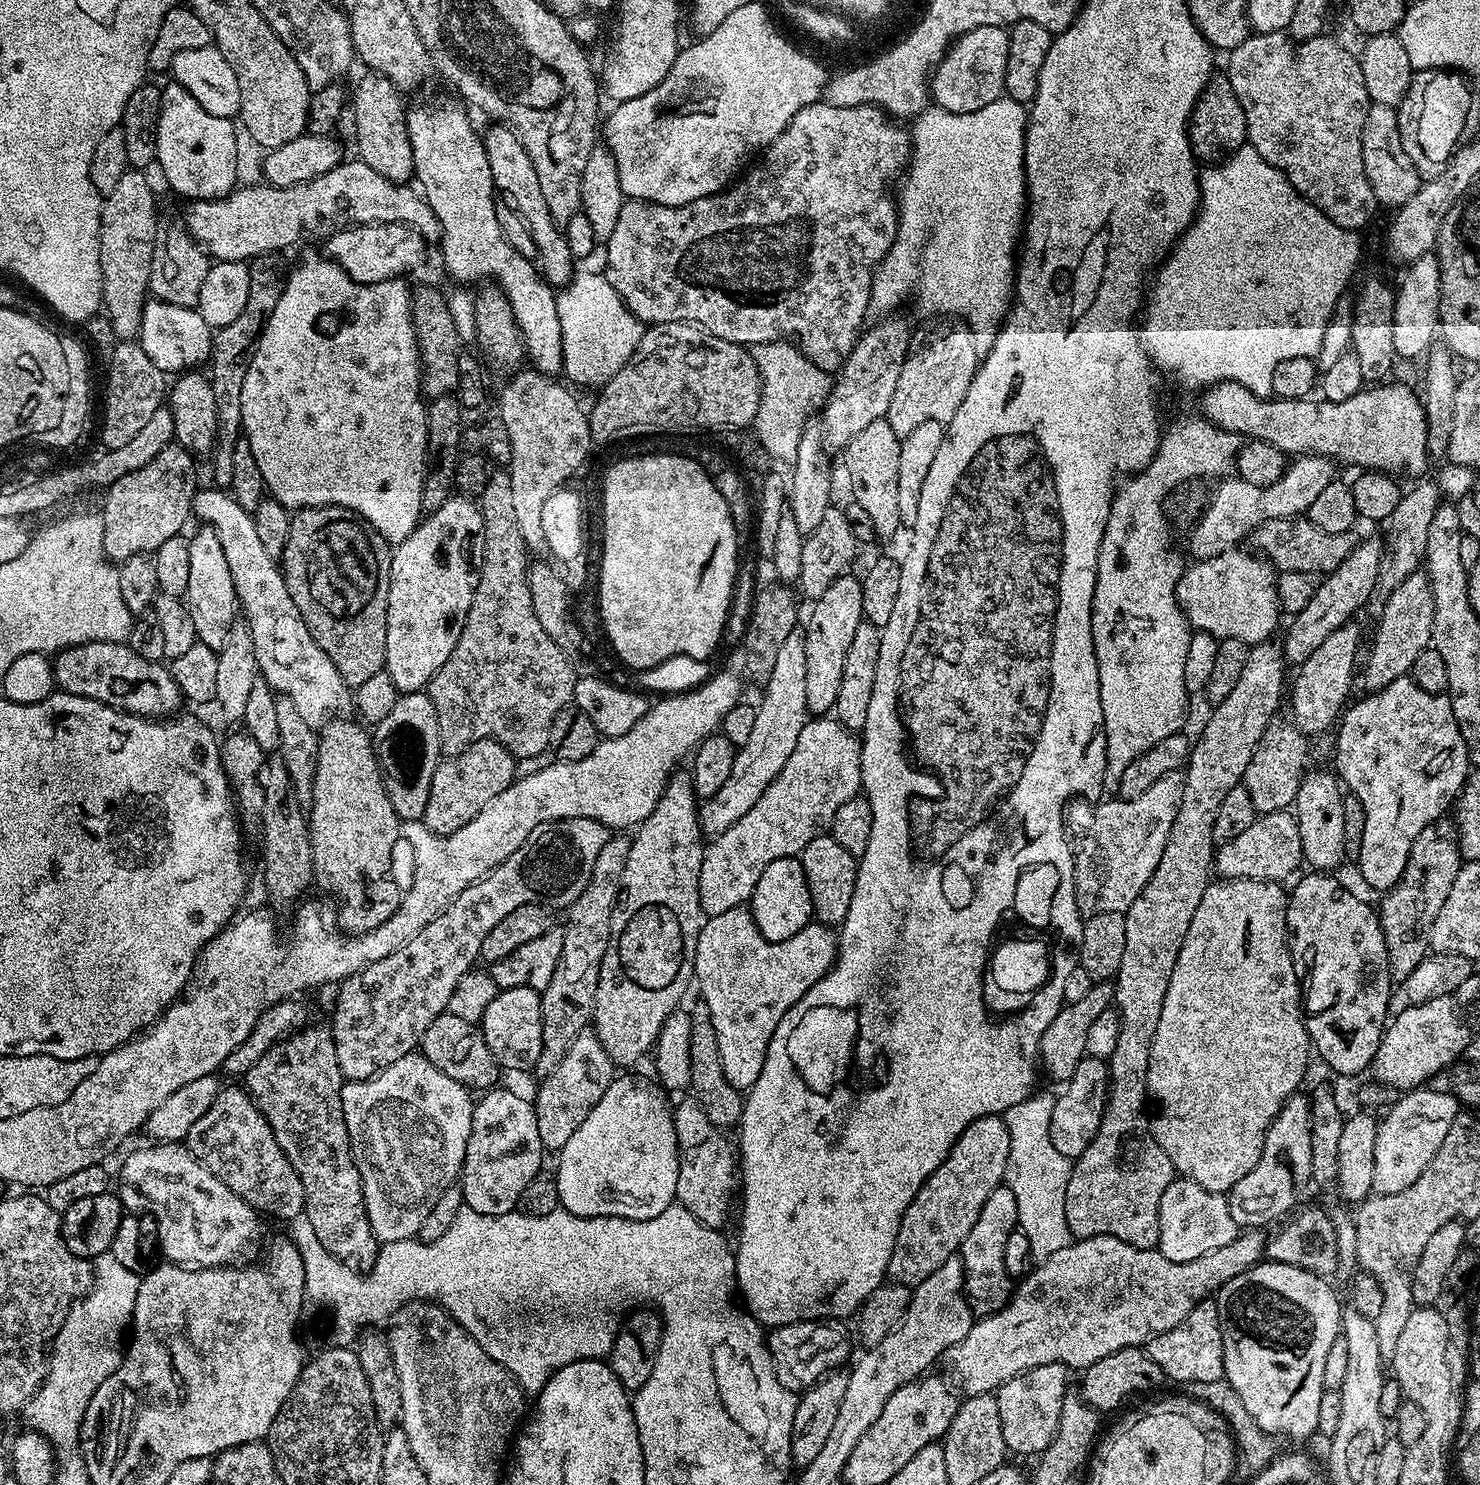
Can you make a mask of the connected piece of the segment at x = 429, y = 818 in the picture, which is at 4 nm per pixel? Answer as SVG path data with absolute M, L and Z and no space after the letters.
M494 739L476 740L462 754L441 759L430 782L430 798L426 802L423 824L439 836L448 836L470 822L502 790L512 785L518 776L518 760L506 746Z

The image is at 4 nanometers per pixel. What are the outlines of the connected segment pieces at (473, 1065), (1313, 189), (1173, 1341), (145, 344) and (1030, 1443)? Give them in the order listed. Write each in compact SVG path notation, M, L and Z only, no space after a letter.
M445 1010L441 1016L434 1018L420 1039L419 1051L442 1074L454 1078L469 1090L487 1090L501 1083L502 1069L500 1063L490 1054L490 1046L486 1046L486 1038L476 1024L466 1022L466 1018L458 1018L453 1012Z
M1284 32L1250 34L1238 47L1231 49L1227 56L1226 75L1230 86L1234 86L1234 94L1246 114L1247 143L1251 144L1254 150L1258 150L1258 154L1262 154L1262 158L1266 158L1266 162L1270 162L1270 166L1283 172L1284 177L1294 186L1294 190L1298 190L1298 194L1302 194L1311 204L1318 206L1318 210L1322 210L1322 214L1326 214L1326 218L1330 218L1330 222L1349 230L1361 230L1360 228L1366 227L1371 222L1372 215L1378 211L1378 205L1374 198L1374 190L1370 190L1366 170L1362 166L1362 130L1366 126L1366 114L1370 107L1370 101L1366 94L1366 82L1362 82L1359 59L1353 53L1351 56L1338 41L1331 40L1328 34L1321 34L1309 40L1295 41Z
M1215 1299L1198 1302L1190 1314L1178 1326L1157 1336L1151 1336L1146 1351L1158 1366L1162 1366L1169 1381L1177 1380L1181 1386L1194 1382L1218 1382L1224 1379L1224 1351L1222 1350L1222 1326L1218 1318Z
M149 299L140 310L140 335L138 343L146 350L146 358L165 374L179 374L195 369L212 354L213 329L196 308L183 308L167 304L164 300Z
M1062 1364L1034 1366L996 1389L994 1395L998 1402L998 1415L1002 1418L1002 1438L1009 1453L1021 1452L1024 1456L1035 1457L1056 1439L1064 1393L1069 1387L1068 1375L1069 1369Z

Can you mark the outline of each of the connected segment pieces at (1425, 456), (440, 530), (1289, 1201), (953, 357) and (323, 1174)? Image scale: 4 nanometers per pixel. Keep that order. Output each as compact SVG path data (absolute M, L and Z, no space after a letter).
M1226 380L1222 384L1211 385L1203 393L1203 396L1205 395L1203 415L1225 432L1235 432L1241 438L1265 440L1286 454L1324 456L1337 465L1357 464L1357 469L1360 470L1375 470L1389 474L1400 474L1403 468L1420 472L1430 463L1425 401L1420 396L1416 397L1414 389L1407 388L1404 384L1392 383L1384 382L1379 386L1365 387L1358 394L1354 394L1354 398L1346 398L1346 402L1330 402L1323 398L1307 400L1265 398L1254 395L1238 382Z
M453 494L449 496L438 510L427 513L416 525L416 529L401 544L392 548L392 565L390 566L390 590L388 591L388 605L386 606L386 658L384 659L385 669L394 678L394 686L400 693L419 692L427 689L432 683L434 674L442 670L446 658L454 654L454 646L464 629L464 620L468 616L468 611L472 605L472 596L476 593L476 587L480 581L480 570L484 567L484 515L480 509L479 503L475 499L469 498L463 494Z
M1297 1094L1284 1103L1275 1122L1268 1127L1264 1153L1258 1158L1254 1170L1250 1170L1246 1178L1234 1182L1226 1194L1237 1229L1260 1230L1265 1227L1263 1224L1272 1224L1279 1216L1287 1217L1297 1207L1300 1188L1306 1187L1311 1180L1310 1099L1307 1095Z
M932 318L929 324L924 324L920 329L913 331L908 337L908 357L902 362L902 374L898 374L898 387L894 389L894 399L890 402L887 420L890 430L902 438L922 426L922 422L938 422L947 426L958 414L958 406L966 398L966 390L970 390L970 382L974 378L978 367L978 341L976 335L967 324L956 318Z
M309 1023L307 1026L293 1031L291 1034L279 1040L274 1046L270 1046L266 1050L266 1054L262 1054L262 1058L258 1058L258 1062L254 1062L254 1066L242 1077L243 1083L250 1089L250 1095L256 1101L260 1112L268 1120L268 1125L272 1127L278 1146L282 1146L282 1150L286 1154L286 1158L294 1166L294 1170L300 1175L302 1182L302 1190L304 1191L304 1211L303 1215L310 1218L310 1222L314 1226L314 1234L318 1234L318 1242L322 1242L322 1246L334 1258L338 1258L346 1266L357 1270L371 1269L376 1262L376 1253L378 1251L378 1241L372 1227L370 1226L370 1218L366 1214L366 1206L364 1205L364 1187L362 1186L362 1178L360 1177L360 1167L356 1164L356 1160L352 1157L352 1140L348 1136L348 1127L346 1126L346 1118L342 1114L342 1094L341 1090L346 1083L346 1077L342 1074L342 1070L338 1066L338 1050L336 1043L332 1037L332 1029L327 1023L315 1024Z

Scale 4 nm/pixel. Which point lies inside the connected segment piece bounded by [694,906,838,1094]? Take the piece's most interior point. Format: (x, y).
(747, 983)

